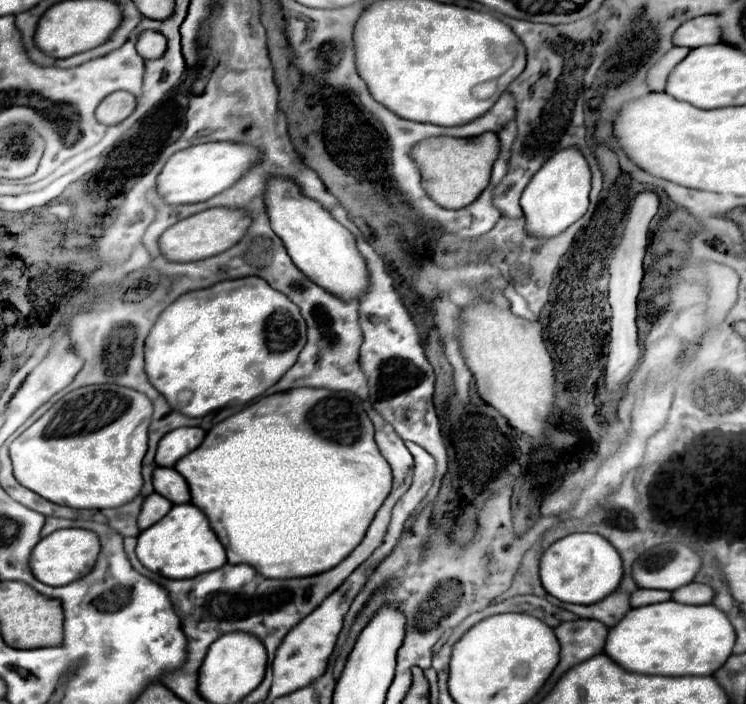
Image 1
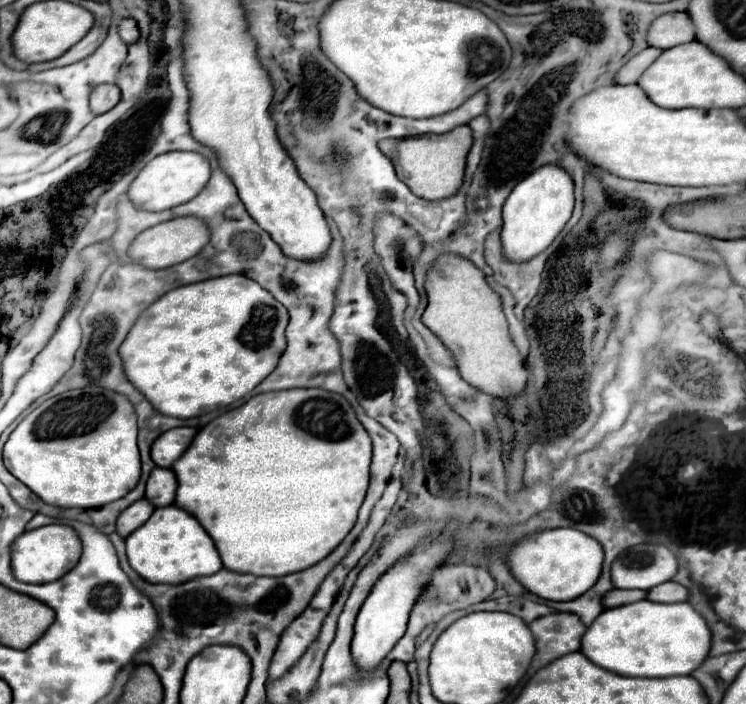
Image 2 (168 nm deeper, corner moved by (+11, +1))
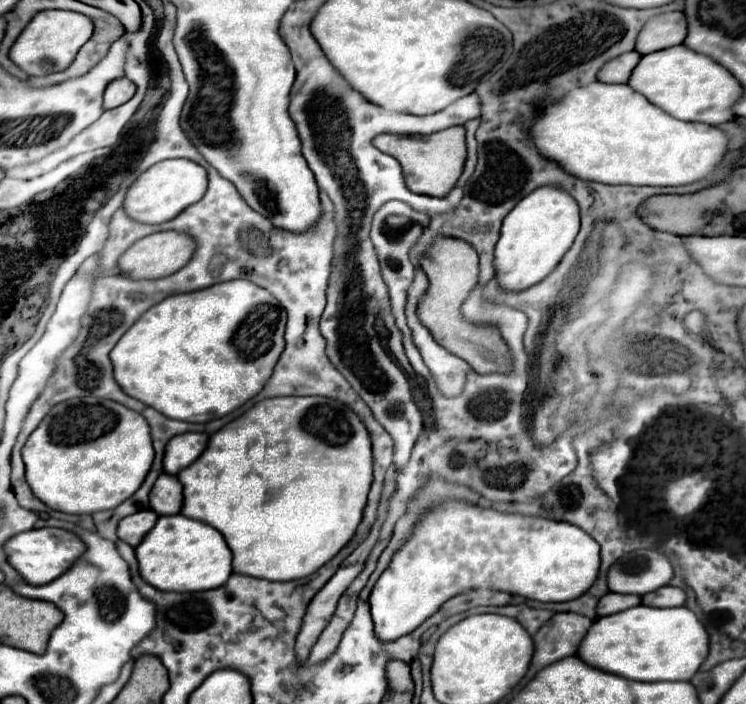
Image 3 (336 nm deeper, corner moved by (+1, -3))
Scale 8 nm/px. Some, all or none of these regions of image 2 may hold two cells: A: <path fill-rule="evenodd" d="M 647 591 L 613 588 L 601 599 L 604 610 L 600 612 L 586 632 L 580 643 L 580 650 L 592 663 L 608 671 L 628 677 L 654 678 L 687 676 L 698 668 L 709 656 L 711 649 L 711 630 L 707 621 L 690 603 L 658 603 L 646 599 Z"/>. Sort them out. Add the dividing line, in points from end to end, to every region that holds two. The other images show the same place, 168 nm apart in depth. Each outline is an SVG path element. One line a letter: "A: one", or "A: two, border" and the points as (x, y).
A: two, border (645, 599), (627, 602), (612, 608), (604, 608)

